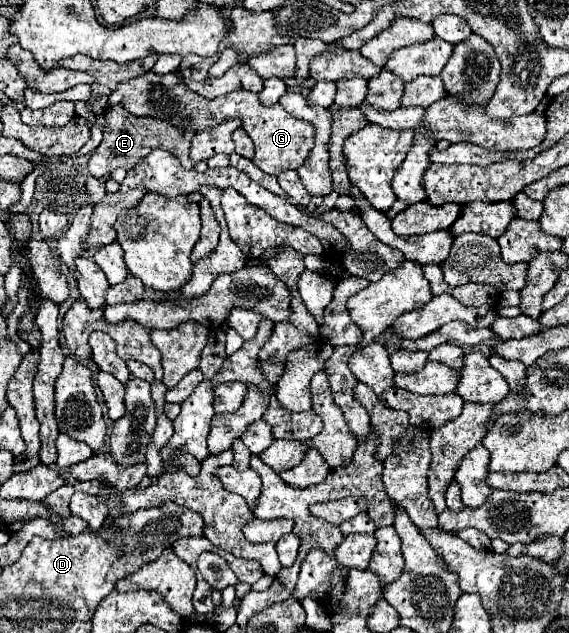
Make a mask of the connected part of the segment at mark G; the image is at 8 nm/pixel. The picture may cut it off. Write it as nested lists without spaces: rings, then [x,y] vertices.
[[[147,72],[145,76],[139,76],[137,80],[127,80],[117,86],[117,90],[109,96],[109,106],[123,104],[131,114],[135,116],[147,116],[157,120],[167,120],[169,124],[183,128],[185,132],[207,132],[225,120],[239,118],[243,120],[243,130],[249,134],[249,138],[255,142],[255,158],[253,164],[261,168],[267,174],[279,176],[283,170],[297,170],[309,156],[313,148],[313,126],[309,122],[297,120],[289,112],[281,108],[281,104],[263,106],[255,92],[231,92],[221,98],[207,100],[195,92],[191,92],[185,84],[179,72],[171,72],[165,76]]]

